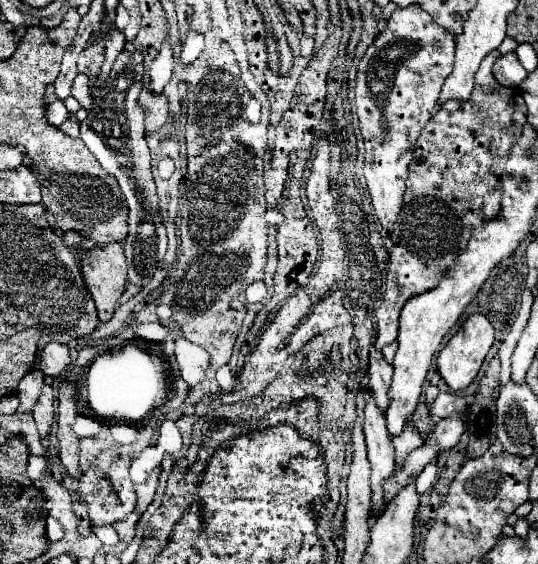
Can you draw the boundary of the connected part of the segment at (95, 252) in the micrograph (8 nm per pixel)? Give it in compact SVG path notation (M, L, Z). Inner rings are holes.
M121 242L91 246L81 266L85 284L95 300L101 322L111 320L113 310L125 290L127 270Z

